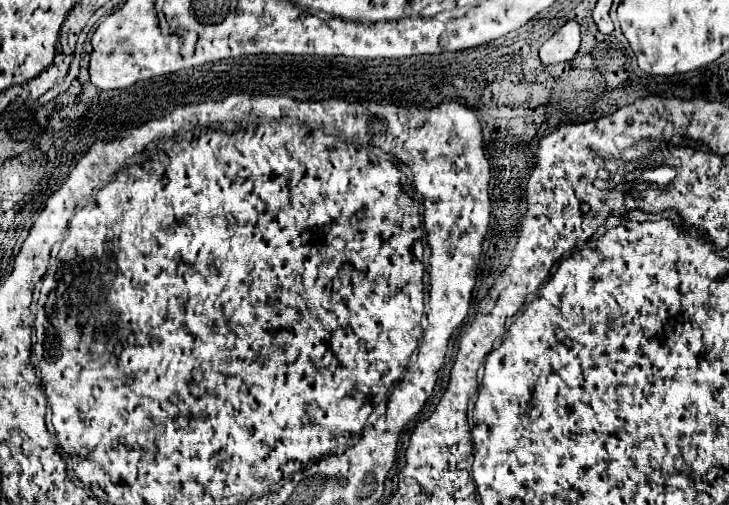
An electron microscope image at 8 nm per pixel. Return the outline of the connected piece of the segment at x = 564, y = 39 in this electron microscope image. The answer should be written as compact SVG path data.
M567 22L561 26L541 48L539 56L545 66L549 64L559 64L559 62L569 62L575 58L579 50L579 24L577 22Z

